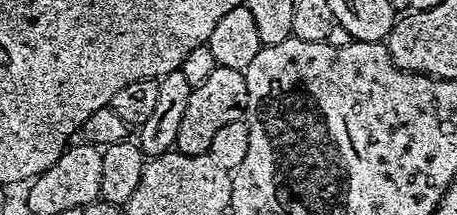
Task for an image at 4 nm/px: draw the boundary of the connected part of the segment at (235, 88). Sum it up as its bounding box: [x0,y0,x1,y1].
[174,66,248,156]

